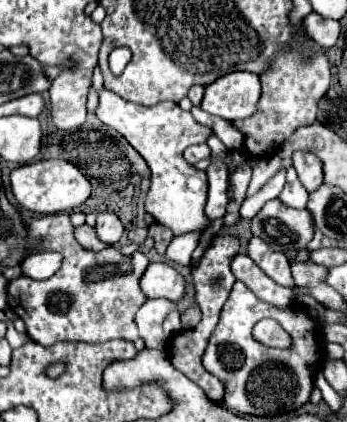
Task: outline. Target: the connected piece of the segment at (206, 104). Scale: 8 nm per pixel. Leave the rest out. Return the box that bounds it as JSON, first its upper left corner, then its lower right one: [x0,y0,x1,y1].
[202,73,260,121]

